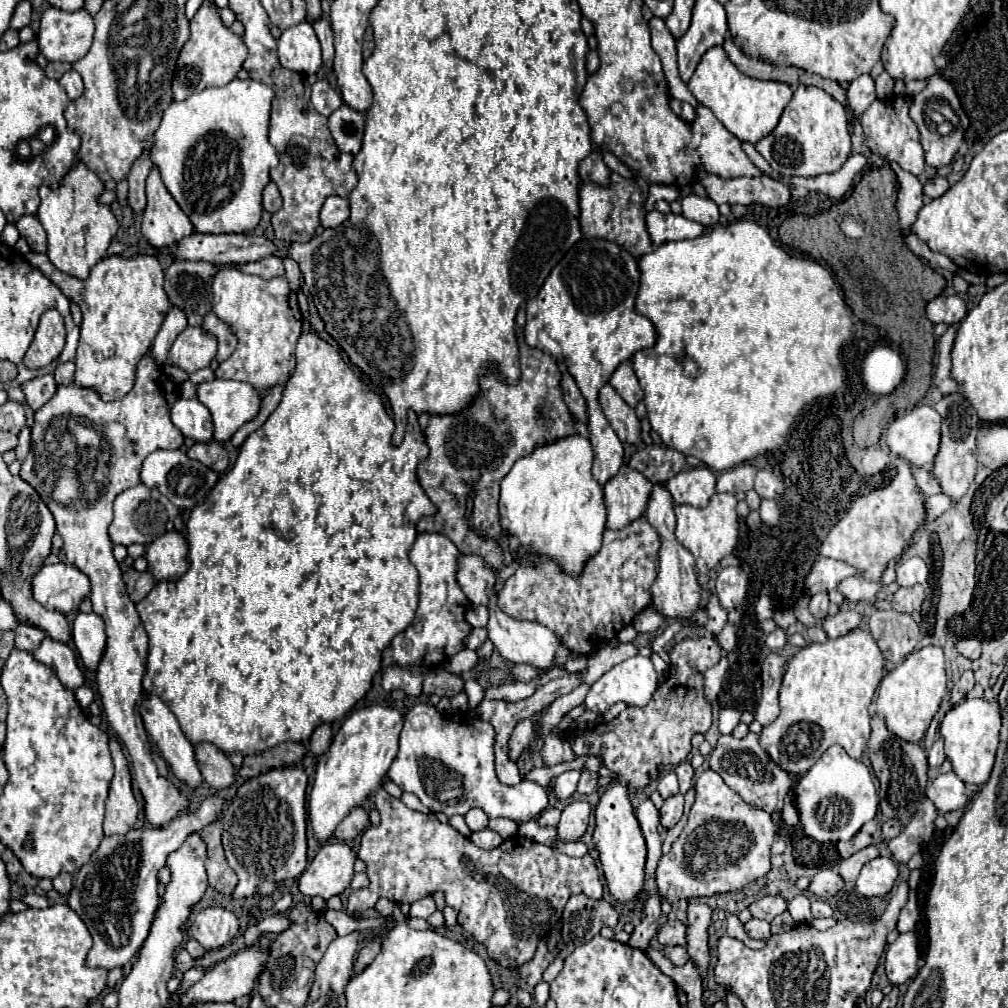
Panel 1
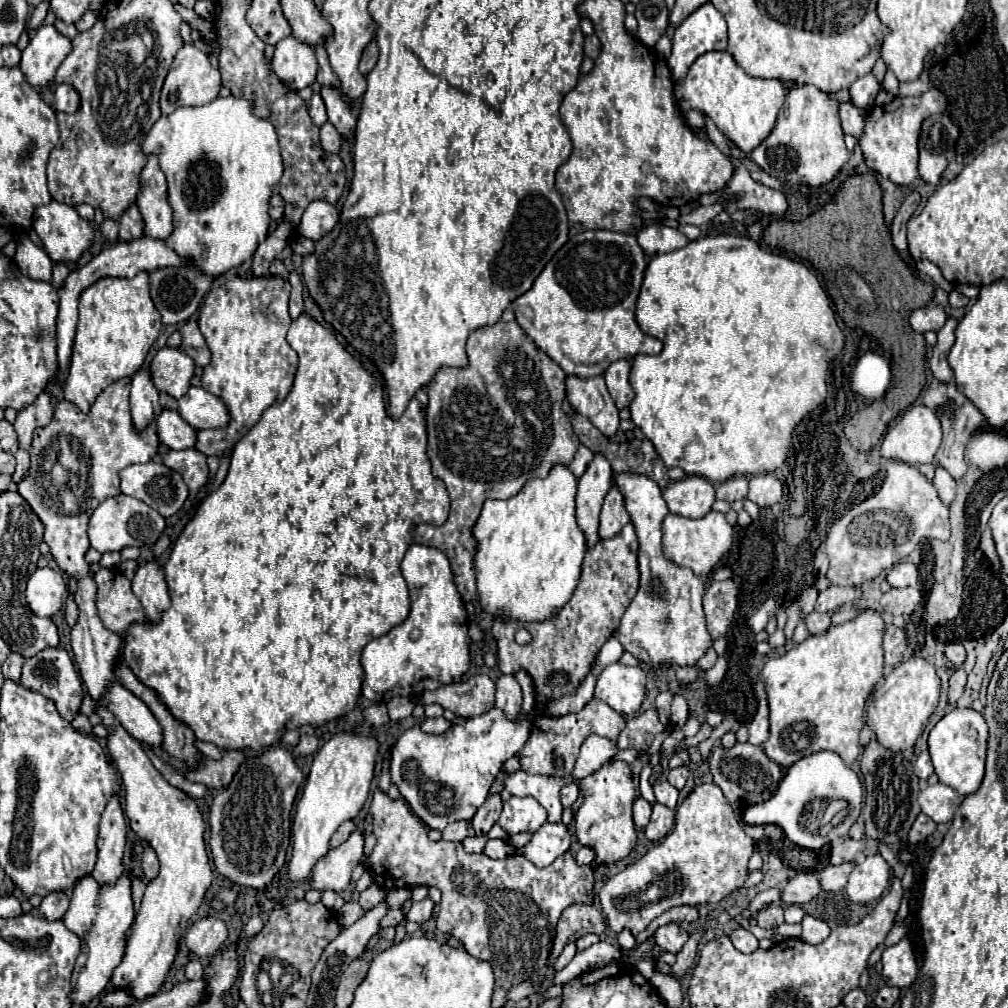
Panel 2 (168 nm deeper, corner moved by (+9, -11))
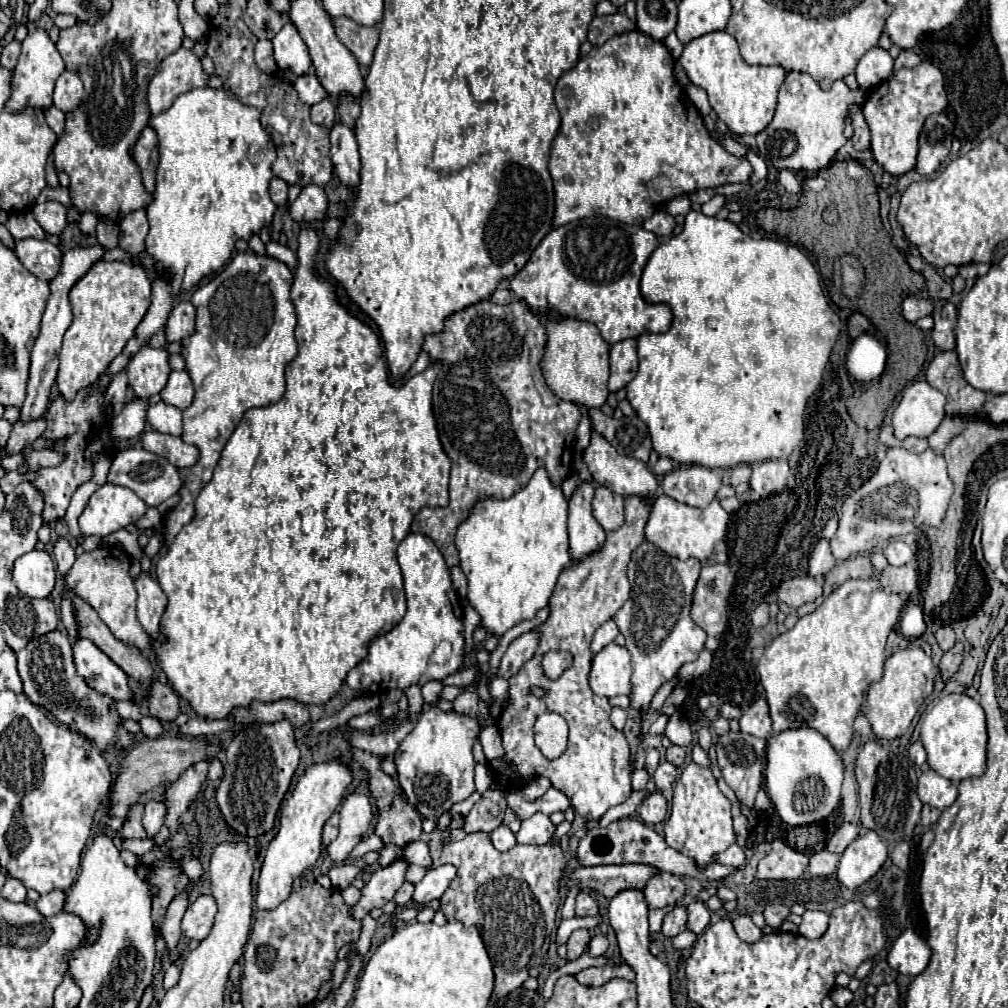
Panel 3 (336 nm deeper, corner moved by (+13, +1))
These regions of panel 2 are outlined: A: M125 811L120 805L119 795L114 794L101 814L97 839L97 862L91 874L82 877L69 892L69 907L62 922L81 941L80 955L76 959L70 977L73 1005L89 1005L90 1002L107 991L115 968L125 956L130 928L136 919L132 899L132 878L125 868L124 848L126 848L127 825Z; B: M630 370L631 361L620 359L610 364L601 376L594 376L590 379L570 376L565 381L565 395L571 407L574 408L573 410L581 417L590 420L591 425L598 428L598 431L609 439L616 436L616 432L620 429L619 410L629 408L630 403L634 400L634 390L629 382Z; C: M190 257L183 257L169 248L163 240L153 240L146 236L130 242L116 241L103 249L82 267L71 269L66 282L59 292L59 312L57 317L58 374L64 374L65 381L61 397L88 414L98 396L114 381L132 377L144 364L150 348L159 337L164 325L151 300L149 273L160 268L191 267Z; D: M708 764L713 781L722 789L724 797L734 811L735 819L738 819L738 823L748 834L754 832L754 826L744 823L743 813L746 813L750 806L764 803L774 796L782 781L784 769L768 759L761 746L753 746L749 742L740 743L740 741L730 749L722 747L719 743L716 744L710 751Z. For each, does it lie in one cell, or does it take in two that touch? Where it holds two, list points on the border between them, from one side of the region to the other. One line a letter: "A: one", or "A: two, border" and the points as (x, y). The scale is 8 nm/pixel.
A: two, border (125, 869), (110, 883), (101, 883), (91, 875), (91, 872)
B: two, border (603, 375), (607, 392), (618, 411)
C: two, border (148, 273), (141, 269), (131, 277), (100, 277), (79, 294), (78, 319), (65, 372)
D: one

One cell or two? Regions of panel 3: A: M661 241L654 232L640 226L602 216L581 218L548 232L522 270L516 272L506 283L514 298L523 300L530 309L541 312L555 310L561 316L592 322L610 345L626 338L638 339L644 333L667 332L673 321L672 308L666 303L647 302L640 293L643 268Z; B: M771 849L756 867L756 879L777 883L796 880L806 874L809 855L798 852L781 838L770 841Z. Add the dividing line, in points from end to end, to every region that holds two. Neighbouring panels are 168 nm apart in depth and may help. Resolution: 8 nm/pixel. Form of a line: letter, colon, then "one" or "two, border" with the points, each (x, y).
A: one
B: one

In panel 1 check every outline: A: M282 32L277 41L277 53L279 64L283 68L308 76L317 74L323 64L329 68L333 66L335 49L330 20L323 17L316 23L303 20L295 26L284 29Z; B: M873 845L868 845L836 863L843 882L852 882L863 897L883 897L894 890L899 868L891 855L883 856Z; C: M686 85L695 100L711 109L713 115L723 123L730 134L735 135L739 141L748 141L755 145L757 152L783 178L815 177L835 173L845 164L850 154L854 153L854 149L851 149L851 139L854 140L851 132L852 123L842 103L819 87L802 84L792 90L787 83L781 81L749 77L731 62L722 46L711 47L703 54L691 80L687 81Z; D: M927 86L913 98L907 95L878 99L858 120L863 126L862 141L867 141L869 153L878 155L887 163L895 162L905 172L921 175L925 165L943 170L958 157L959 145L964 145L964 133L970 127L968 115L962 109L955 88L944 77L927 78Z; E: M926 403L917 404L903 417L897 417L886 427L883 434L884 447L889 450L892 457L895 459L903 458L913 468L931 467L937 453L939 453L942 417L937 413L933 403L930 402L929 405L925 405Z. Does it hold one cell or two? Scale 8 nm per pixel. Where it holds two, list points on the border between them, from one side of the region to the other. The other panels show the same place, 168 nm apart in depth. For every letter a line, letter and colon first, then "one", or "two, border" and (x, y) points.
A: two, border (312, 23), (321, 48), (321, 60), (324, 63)
B: two, border (880, 856), (869, 860), (860, 869), (853, 883)
C: two, border (794, 90), (774, 128), (754, 144)
D: two, border (912, 98), (909, 115), (919, 131), (919, 140), (926, 164)
E: one

